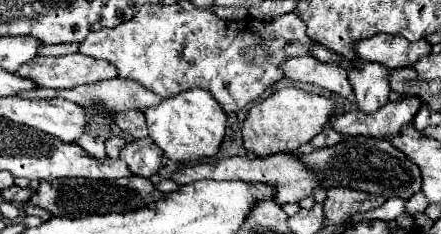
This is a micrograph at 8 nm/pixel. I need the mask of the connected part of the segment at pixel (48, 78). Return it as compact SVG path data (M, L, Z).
M83 53L63 57L37 57L17 71L19 77L31 79L37 87L73 89L85 83L97 83L117 77L117 69L103 59L93 59Z

